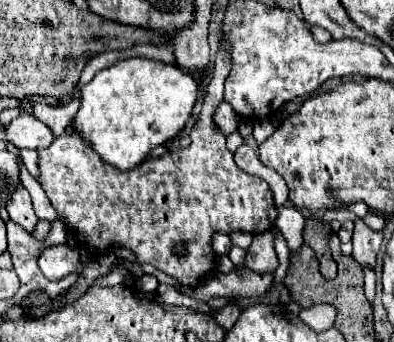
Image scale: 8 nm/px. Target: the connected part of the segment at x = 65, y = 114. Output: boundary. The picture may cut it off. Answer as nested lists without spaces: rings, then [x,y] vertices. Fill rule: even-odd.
[[[80,99],[68,103],[66,107],[50,107],[46,103],[34,103],[33,116],[48,125],[55,137],[59,137],[66,131],[66,125],[74,119],[78,107]]]

